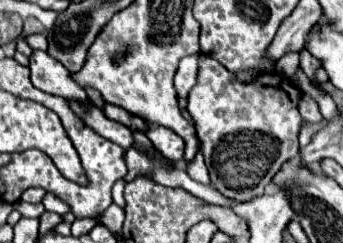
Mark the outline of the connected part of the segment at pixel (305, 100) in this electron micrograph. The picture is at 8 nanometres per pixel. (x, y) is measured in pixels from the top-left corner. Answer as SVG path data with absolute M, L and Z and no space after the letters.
M303 94L303 96L301 96L299 110L301 110L301 114L303 114L303 118L305 118L307 122L319 122L319 120L323 118L323 116L321 116L321 112L319 112L317 102L315 102L311 96L307 96L307 94Z

